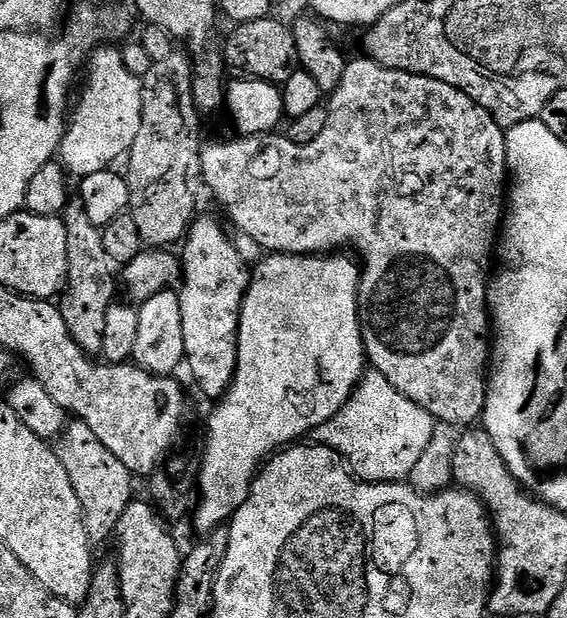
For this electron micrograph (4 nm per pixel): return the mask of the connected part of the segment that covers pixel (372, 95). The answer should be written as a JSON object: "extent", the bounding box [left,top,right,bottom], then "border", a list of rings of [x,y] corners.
{"extent":[201,56,510,428],"border":[[[360,56],[354,60],[346,61],[345,71],[343,72],[343,80],[339,80],[339,88],[335,88],[333,93],[327,98],[327,125],[323,127],[323,133],[316,140],[311,140],[311,144],[295,144],[287,136],[280,138],[280,133],[272,134],[251,134],[248,136],[233,136],[230,142],[209,142],[206,141],[201,147],[201,176],[203,186],[206,191],[209,190],[217,197],[219,205],[225,209],[225,214],[231,221],[237,225],[236,229],[240,232],[251,236],[256,243],[260,244],[265,252],[269,254],[331,254],[334,252],[345,252],[357,250],[356,257],[359,259],[360,265],[363,267],[361,272],[361,282],[357,286],[357,321],[361,324],[361,335],[363,336],[363,344],[365,345],[365,356],[368,365],[381,378],[391,380],[391,384],[395,384],[395,388],[399,392],[403,392],[403,396],[407,396],[407,400],[415,400],[415,404],[419,404],[419,408],[423,408],[437,422],[446,422],[458,428],[469,428],[474,425],[473,422],[482,417],[485,412],[485,387],[487,385],[487,367],[491,361],[491,319],[489,317],[489,283],[491,281],[491,269],[489,270],[489,261],[494,261],[495,247],[499,242],[499,231],[503,225],[503,215],[507,209],[507,179],[510,177],[509,165],[507,164],[507,144],[505,143],[505,130],[491,116],[491,112],[487,108],[478,106],[475,100],[471,100],[471,96],[467,96],[459,88],[455,88],[451,84],[443,84],[443,80],[435,80],[428,78],[422,74],[408,74],[402,70],[392,70],[386,66],[379,65],[368,56]]]}

